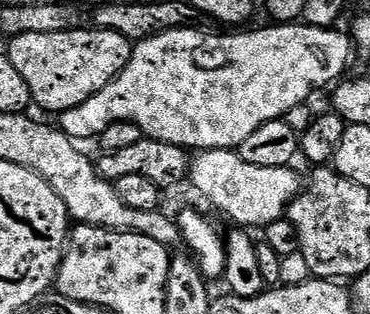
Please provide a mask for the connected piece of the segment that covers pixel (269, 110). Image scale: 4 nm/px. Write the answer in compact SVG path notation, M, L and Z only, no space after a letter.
M268 24L265 30L247 30L224 32L224 35L203 30L162 30L143 38L133 45L124 71L110 80L102 92L94 92L90 100L74 108L59 111L60 131L73 140L96 140L110 124L129 122L138 124L145 138L162 140L189 152L236 150L262 124L288 116L315 90L339 83L354 55L351 37L340 28L323 30L303 24Z

